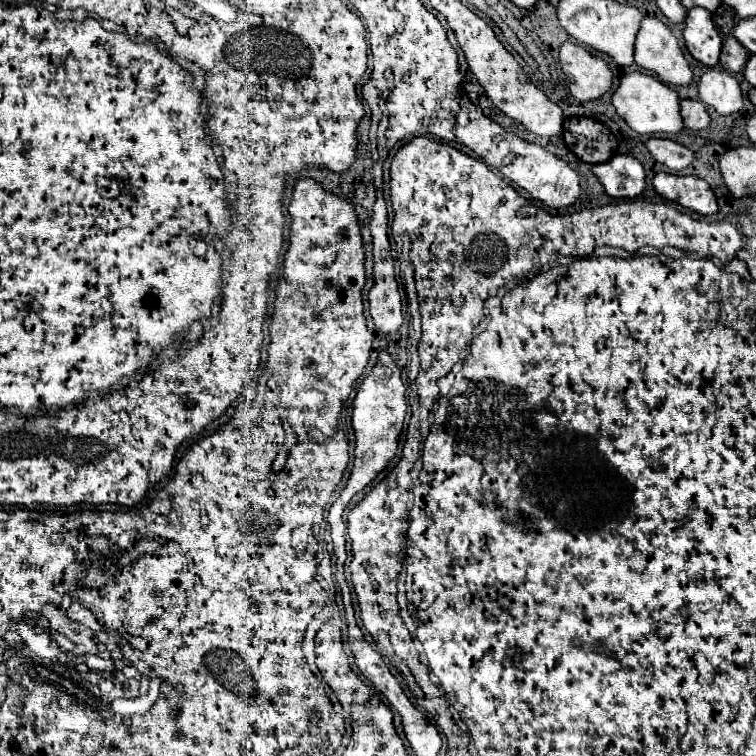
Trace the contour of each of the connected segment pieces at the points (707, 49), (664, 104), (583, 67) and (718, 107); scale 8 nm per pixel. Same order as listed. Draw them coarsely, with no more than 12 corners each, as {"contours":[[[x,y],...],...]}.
{"contours":[[[690,8],[684,42],[692,58],[718,64],[722,36],[712,14]],[[628,72],[612,94],[638,134],[684,128],[678,94],[644,72]],[[578,44],[560,46],[560,66],[576,100],[612,86],[608,64]],[[718,68],[698,78],[698,96],[718,114],[744,106],[736,78]]]}

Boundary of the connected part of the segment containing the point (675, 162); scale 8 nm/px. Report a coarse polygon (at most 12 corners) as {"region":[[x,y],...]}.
{"region":[[650,138],[648,152],[670,170],[684,170],[694,152],[670,138]]}

